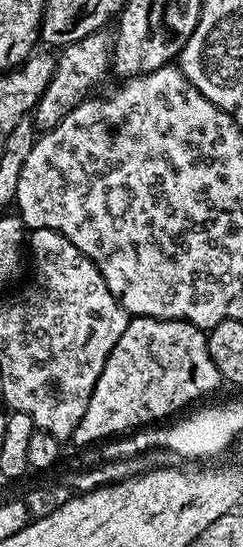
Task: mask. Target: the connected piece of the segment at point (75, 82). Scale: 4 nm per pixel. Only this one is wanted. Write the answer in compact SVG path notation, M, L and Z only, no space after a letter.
M101 30L76 43L67 44L59 51L50 84L46 86L42 98L32 111L33 127L37 131L48 131L58 126L58 123L62 118L66 118L70 111L76 109L84 100L89 99L90 90L103 78L105 73L109 73L113 43L113 35L109 31Z

